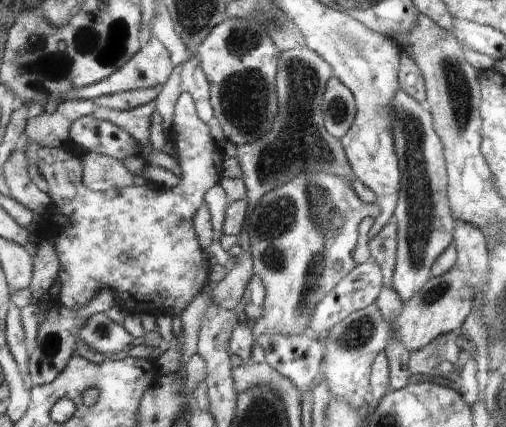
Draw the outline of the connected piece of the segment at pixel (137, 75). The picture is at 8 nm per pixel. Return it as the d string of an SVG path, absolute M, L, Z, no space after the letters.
M154 37L144 49L140 50L136 57L129 61L122 69L116 71L114 75L99 81L98 83L89 85L88 87L81 87L74 91L74 97L76 100L89 100L98 99L104 97L106 94L119 94L130 90L147 90L154 86L164 85L175 72L177 65L172 57L172 53L169 47L166 47L165 43L162 43L158 37Z

